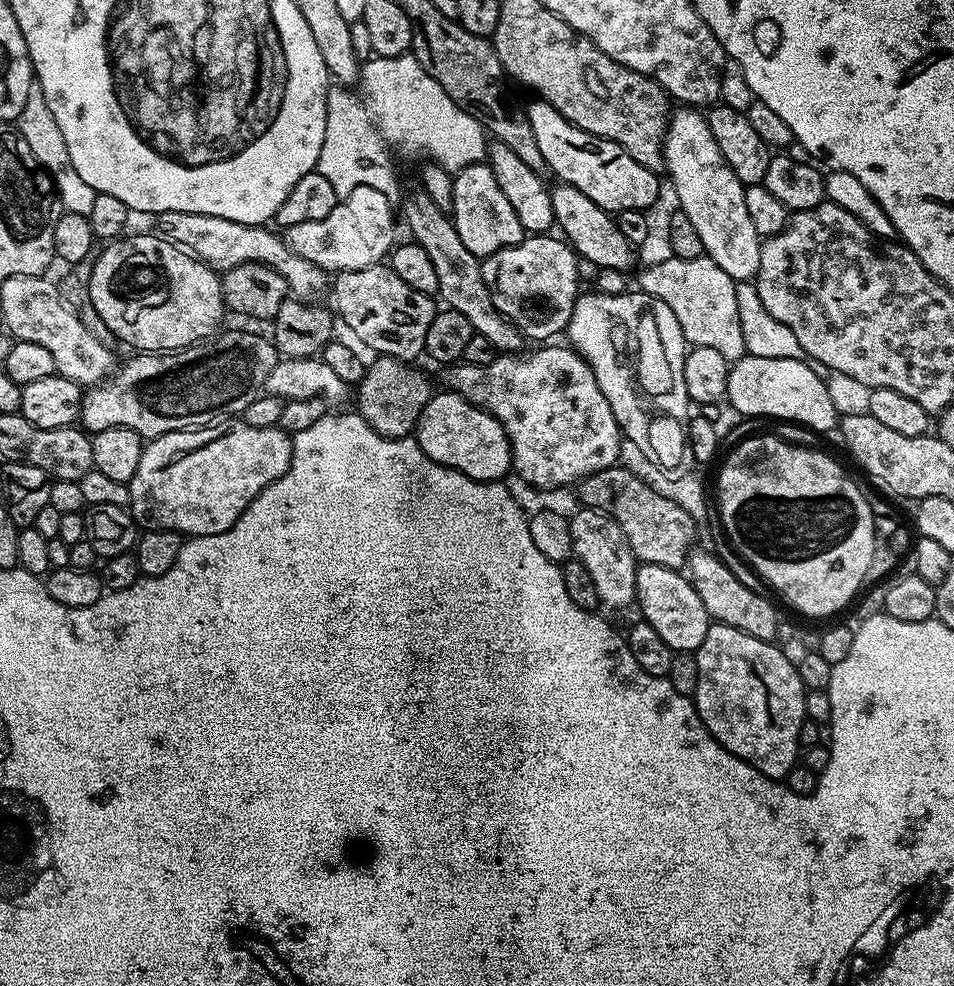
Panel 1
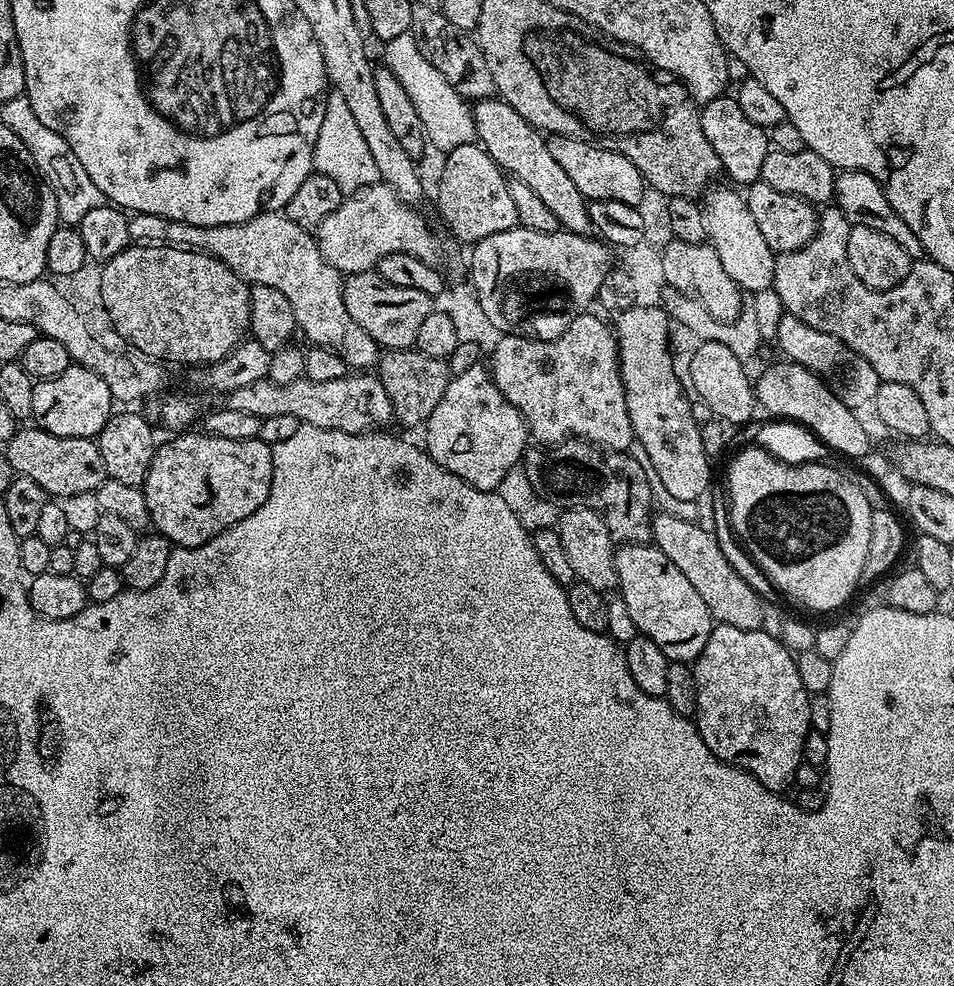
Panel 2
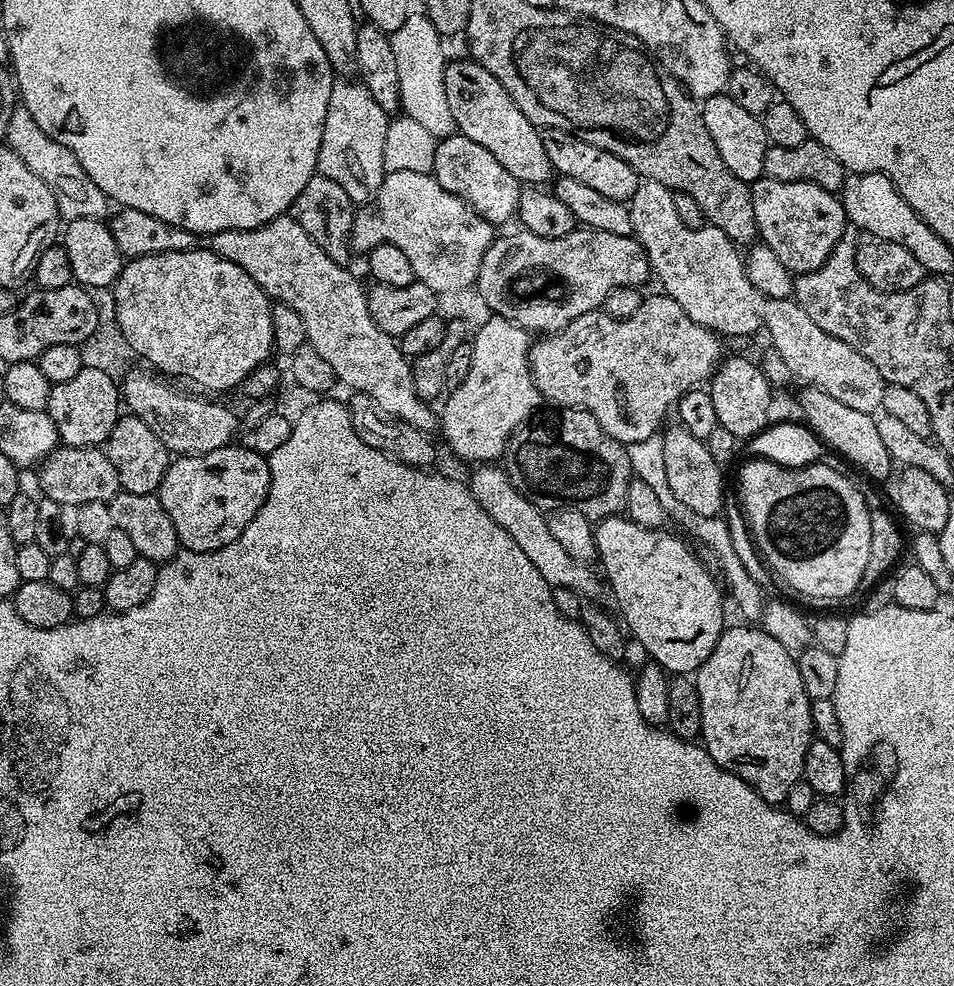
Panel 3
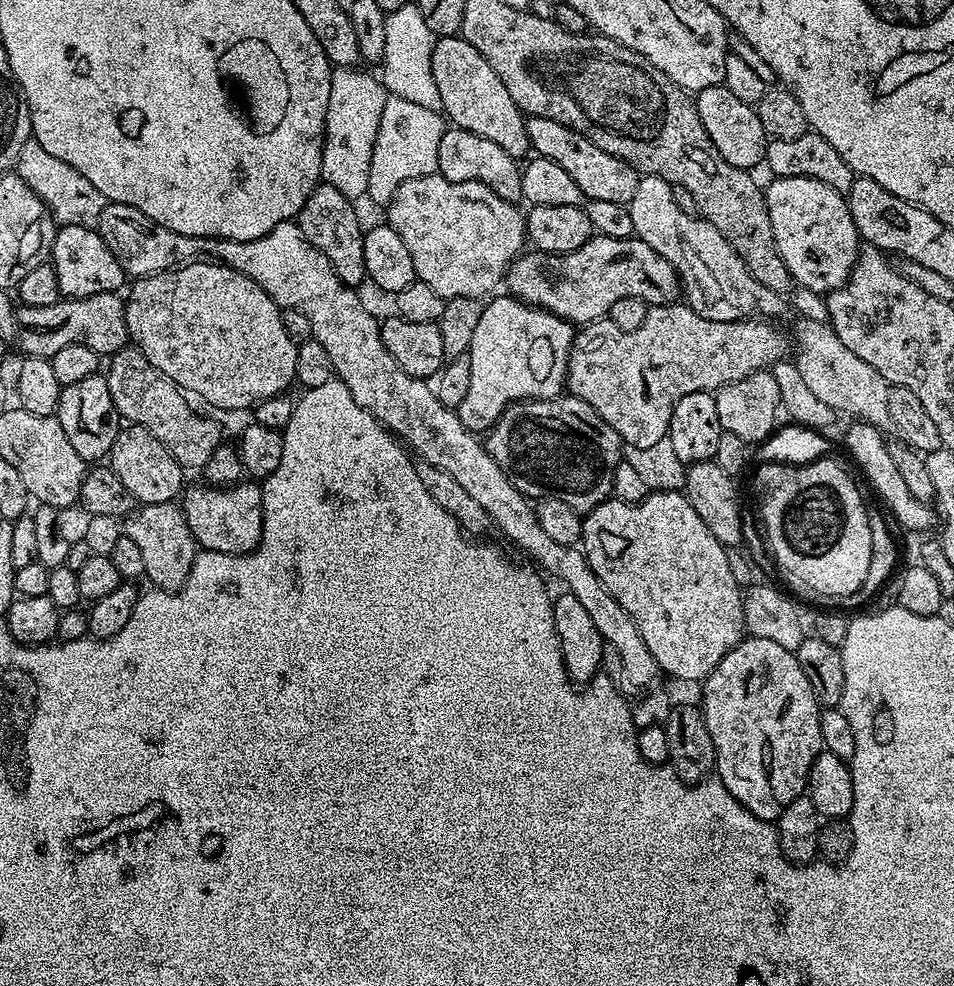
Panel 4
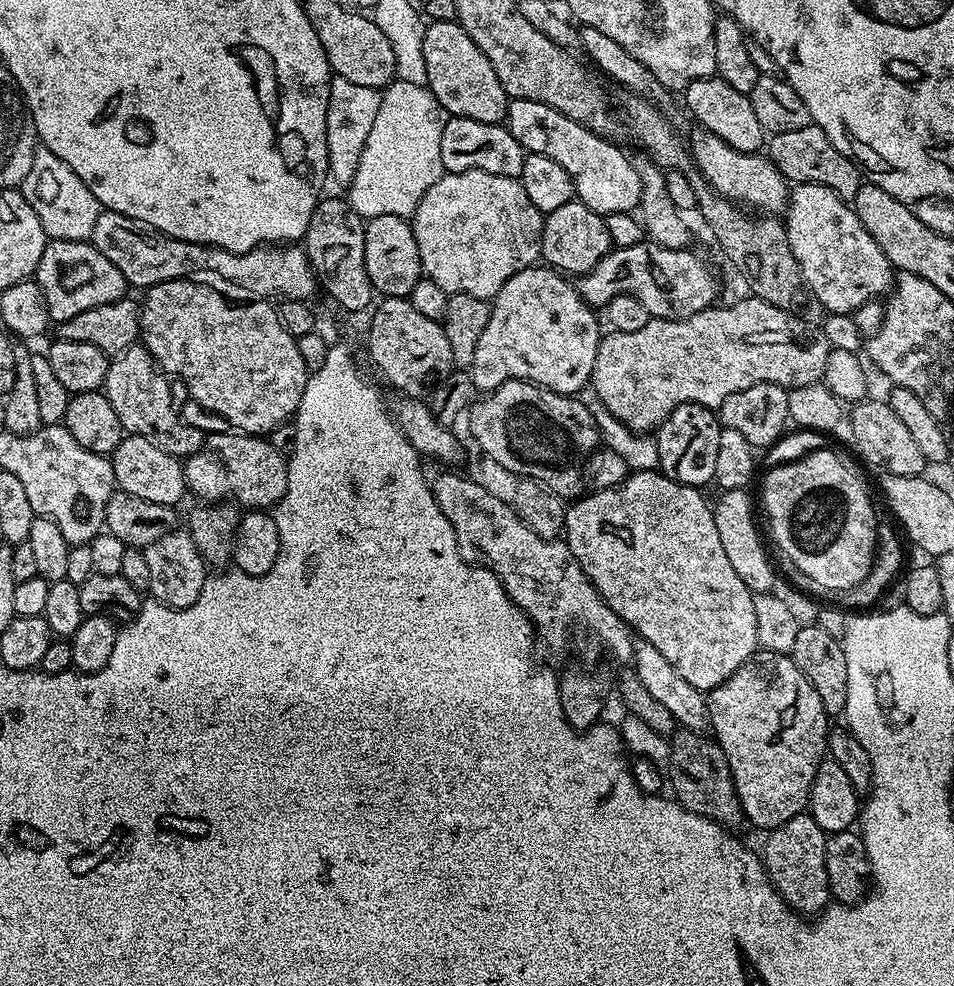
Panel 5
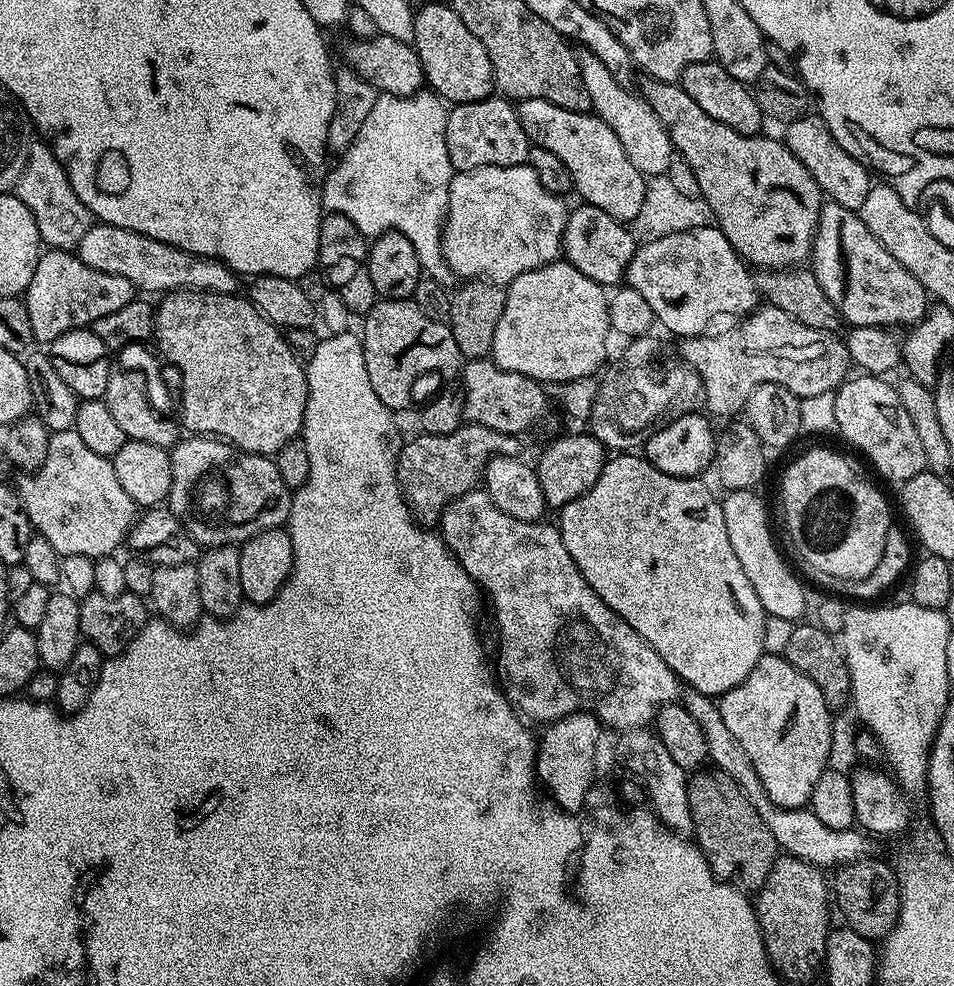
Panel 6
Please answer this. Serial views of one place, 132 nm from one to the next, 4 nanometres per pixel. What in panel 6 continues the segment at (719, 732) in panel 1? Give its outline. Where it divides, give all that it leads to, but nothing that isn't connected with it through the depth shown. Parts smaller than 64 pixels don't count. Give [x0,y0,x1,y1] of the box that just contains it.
[718,655,833,808]

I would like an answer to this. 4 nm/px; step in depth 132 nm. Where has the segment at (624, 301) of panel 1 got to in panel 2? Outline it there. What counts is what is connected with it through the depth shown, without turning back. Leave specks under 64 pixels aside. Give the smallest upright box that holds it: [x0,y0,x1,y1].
[614,307,712,501]

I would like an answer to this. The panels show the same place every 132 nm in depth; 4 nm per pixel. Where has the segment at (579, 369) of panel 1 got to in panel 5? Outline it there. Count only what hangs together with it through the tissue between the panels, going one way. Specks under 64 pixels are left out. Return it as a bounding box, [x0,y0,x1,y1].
[590,298,830,434]

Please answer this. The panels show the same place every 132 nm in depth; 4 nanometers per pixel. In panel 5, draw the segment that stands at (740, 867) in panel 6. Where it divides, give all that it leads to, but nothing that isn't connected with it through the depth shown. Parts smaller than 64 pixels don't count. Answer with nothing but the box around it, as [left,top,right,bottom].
[666,731,741,826]

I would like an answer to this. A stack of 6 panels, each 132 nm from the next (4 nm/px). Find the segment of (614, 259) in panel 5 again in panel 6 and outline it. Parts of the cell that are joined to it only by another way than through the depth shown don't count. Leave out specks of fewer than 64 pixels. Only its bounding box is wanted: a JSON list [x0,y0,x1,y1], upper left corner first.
[626,226,762,338]

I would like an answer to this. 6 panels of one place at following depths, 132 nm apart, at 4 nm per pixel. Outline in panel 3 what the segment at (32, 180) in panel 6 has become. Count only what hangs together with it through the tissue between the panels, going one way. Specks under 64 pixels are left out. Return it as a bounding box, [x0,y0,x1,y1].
[6,106,109,221]

